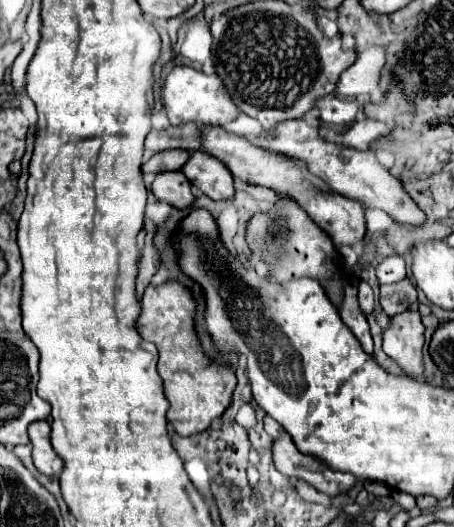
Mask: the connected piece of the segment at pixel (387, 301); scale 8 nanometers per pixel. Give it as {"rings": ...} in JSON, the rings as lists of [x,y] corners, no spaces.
{"rings":[[[404,279],[394,285],[380,285],[380,305],[386,315],[394,317],[416,303],[416,287]]]}

